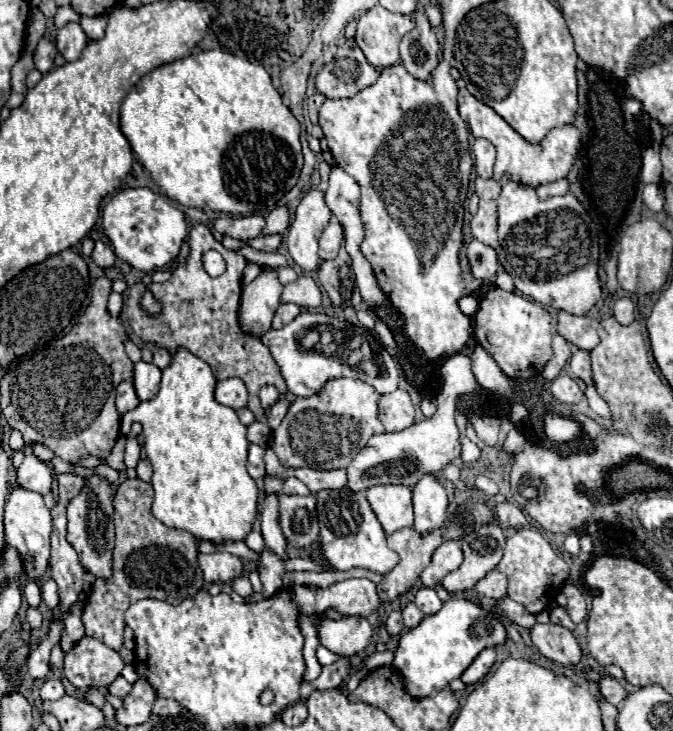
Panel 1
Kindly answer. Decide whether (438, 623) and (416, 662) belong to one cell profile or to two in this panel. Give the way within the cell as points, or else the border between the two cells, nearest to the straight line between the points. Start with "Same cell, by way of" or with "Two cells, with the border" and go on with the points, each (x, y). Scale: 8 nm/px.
Same cell, by way of (445, 630), (433, 653)

